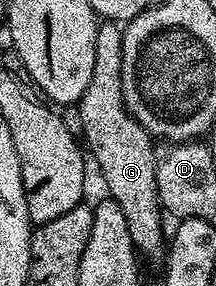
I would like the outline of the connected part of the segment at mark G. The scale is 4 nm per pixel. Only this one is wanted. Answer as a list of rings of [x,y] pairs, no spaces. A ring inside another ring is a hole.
[[[101,21],[96,28],[94,44],[94,76],[90,88],[80,97],[80,126],[84,129],[83,141],[87,153],[96,161],[104,177],[107,197],[122,208],[126,224],[130,228],[130,240],[137,251],[144,254],[163,255],[166,250],[166,230],[158,184],[156,183],[156,146],[152,135],[147,134],[130,116],[122,96],[122,40],[124,31],[115,21]],[[88,141],[88,146],[87,142]],[[164,217],[164,218],[163,218]]]

